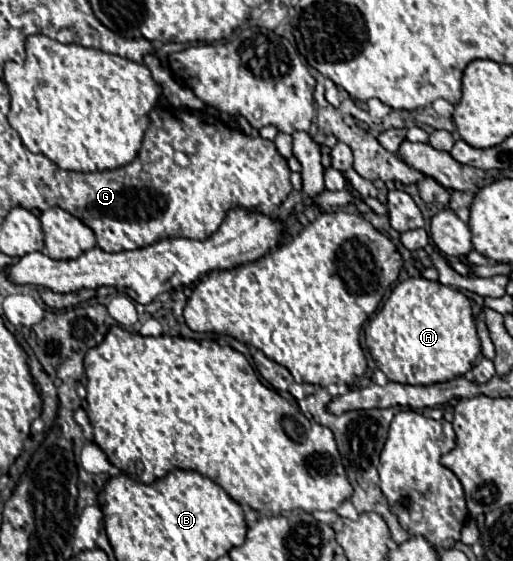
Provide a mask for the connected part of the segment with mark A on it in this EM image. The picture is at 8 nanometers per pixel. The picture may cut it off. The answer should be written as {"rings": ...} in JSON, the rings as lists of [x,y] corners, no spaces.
{"rings":[[[411,277],[399,283],[365,327],[365,345],[389,381],[435,385],[465,375],[483,359],[469,299],[453,287]]]}

